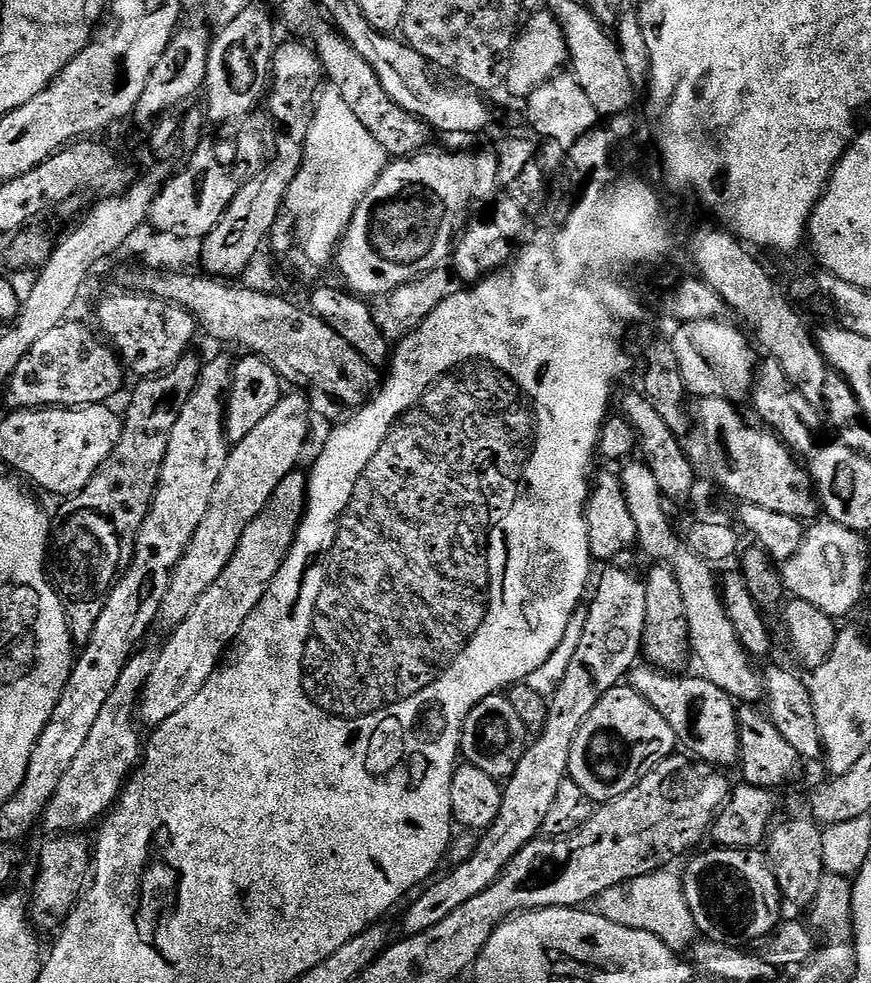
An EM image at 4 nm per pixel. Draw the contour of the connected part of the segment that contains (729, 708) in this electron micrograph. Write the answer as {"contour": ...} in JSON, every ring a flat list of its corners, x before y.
{"contour":[[637,666,626,677,627,687,634,689,639,696,648,702,670,722,670,730,674,730,677,741,689,748,695,759,713,766,735,765,740,758,740,717,737,701,723,692,714,682,705,679,703,675,684,676,685,674,669,674,661,668,651,666]]}

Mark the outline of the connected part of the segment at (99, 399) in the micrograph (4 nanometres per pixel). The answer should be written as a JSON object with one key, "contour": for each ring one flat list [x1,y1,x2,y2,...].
{"contour":[[65,322,39,336,26,349,16,367,11,369,9,376,12,377,8,380,11,407,16,410,85,408,91,404,112,402,124,384,126,369,111,343,105,342,93,332,84,324]]}

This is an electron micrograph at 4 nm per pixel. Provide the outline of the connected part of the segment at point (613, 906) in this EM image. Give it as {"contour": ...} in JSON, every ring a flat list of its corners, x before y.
{"contour":[[672,870,652,872,628,881,625,888,606,890,598,898,598,911,610,922,654,934,673,950,690,947,692,939,698,936,690,906,686,906,684,881,677,873,675,876]]}

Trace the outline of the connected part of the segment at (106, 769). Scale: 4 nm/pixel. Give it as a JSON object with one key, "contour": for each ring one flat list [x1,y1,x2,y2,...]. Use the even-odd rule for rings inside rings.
{"contour":[[148,647,139,649,133,653,133,656,126,664,126,669,122,670,119,675,118,682,114,686,114,690,106,698,106,702,102,704,101,713,98,714,97,721,94,722,93,729,90,730,90,735,86,738,85,745,78,750,77,757,74,758,73,765,69,770,66,770,65,777,58,784,58,789,55,790,53,798,47,804,42,817,43,827,52,830,54,834,66,834,77,830,82,830,84,826,93,822,93,824,101,819,116,802,117,798,128,776,137,767,142,756,142,736,138,734,136,728,138,709,143,697,144,686,151,671,154,670,154,665,157,661,157,649]]}

